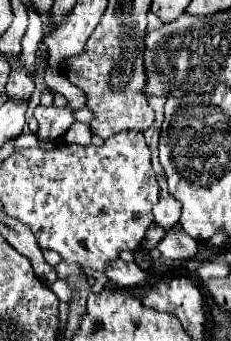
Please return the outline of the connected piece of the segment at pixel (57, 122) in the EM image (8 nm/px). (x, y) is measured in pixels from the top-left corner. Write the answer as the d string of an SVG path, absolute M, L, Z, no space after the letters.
M35 107L33 111L35 119L39 121L37 137L39 141L57 141L65 135L65 131L71 127L73 113L65 107Z

